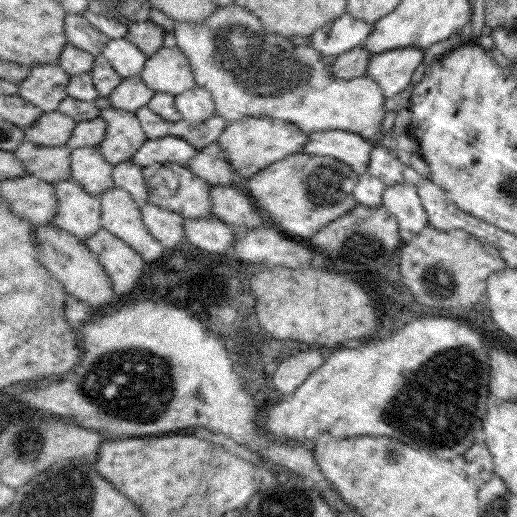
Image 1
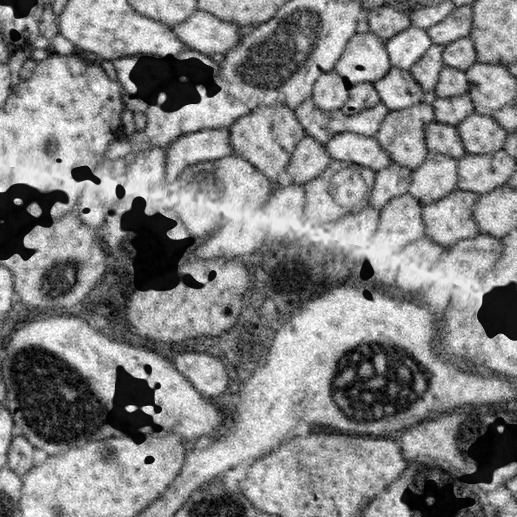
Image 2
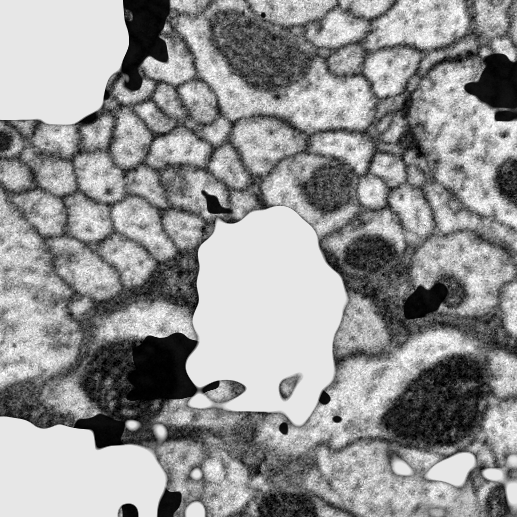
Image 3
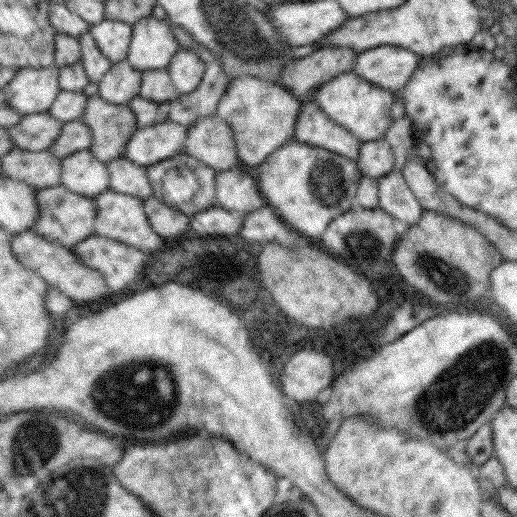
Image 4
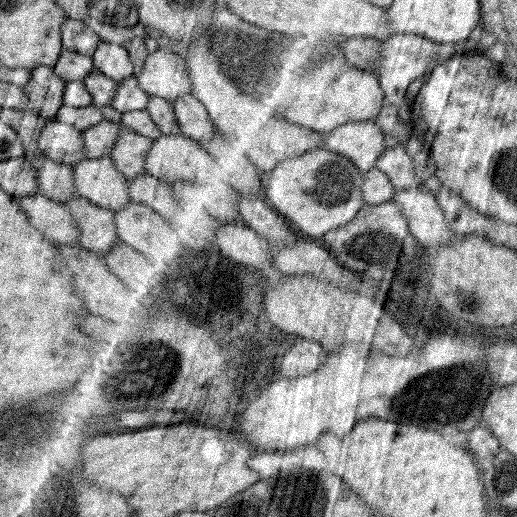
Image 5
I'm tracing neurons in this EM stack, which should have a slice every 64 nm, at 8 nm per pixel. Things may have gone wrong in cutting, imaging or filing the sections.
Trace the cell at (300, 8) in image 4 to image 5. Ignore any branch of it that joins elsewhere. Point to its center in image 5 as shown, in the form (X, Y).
(350, 17)

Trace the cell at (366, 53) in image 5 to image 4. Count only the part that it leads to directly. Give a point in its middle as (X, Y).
(303, 78)

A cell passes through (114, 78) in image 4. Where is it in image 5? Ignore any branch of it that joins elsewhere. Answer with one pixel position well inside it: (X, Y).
(130, 97)

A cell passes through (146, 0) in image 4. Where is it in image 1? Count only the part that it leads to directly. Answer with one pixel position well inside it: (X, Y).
(149, 36)

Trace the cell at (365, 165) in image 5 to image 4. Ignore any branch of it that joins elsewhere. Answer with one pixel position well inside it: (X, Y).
(316, 128)

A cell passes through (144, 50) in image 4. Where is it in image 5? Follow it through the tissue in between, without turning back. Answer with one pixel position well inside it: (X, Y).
(167, 76)

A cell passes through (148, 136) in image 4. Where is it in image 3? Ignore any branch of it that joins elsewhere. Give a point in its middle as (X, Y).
(181, 146)

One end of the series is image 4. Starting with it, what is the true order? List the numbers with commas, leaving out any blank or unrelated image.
4, 2, 1, 3, 5

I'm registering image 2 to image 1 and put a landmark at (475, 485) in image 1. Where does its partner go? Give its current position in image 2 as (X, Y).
(27, 478)

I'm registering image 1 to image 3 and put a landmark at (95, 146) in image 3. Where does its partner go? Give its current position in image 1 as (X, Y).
(92, 143)

